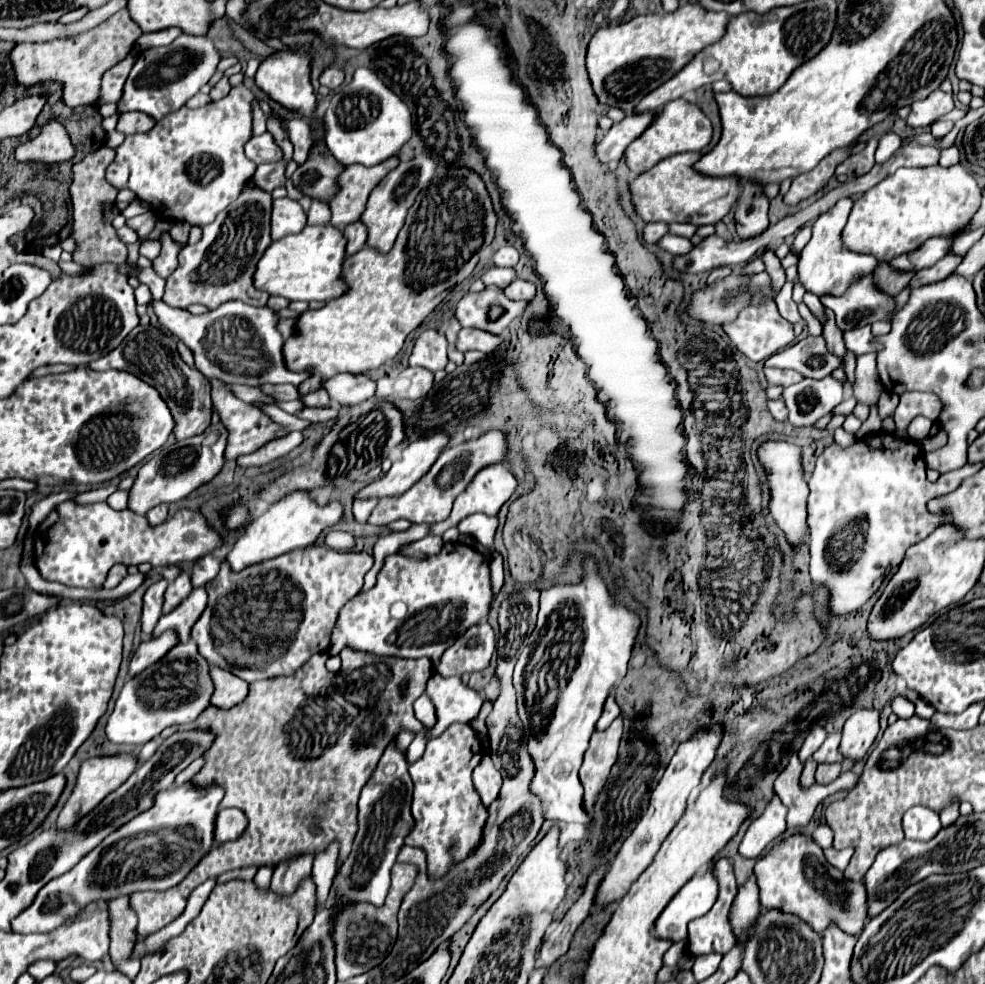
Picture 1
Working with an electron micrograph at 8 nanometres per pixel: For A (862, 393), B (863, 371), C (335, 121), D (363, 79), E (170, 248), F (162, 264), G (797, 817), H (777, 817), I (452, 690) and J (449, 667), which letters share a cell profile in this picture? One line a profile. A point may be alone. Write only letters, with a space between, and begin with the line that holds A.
A B
C D
E F
G
H
I
J

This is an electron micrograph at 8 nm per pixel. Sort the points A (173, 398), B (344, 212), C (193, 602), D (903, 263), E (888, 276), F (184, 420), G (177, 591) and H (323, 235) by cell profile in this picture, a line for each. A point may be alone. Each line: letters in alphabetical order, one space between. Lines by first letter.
A F
B
C
D
E
G
H

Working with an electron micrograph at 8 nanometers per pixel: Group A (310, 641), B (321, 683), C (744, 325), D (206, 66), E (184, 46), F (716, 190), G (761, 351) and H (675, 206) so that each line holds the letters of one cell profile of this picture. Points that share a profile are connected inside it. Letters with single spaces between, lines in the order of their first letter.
A
B
C G
D E
F H

